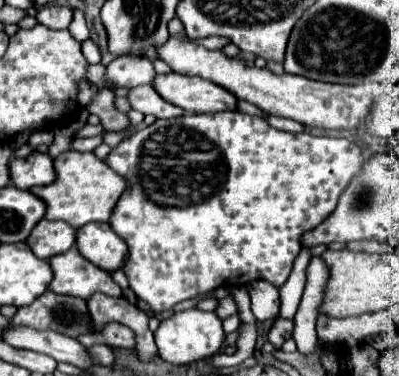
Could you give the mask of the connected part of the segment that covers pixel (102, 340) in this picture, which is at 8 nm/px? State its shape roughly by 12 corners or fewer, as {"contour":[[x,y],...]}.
{"contour":[[107,324],[99,334],[77,338],[85,348],[109,344],[133,348],[135,334],[123,324]]}

